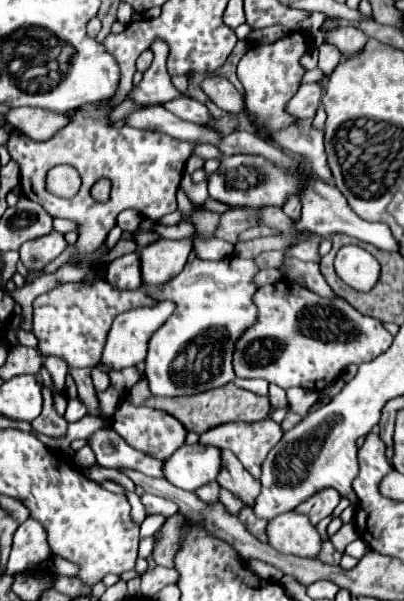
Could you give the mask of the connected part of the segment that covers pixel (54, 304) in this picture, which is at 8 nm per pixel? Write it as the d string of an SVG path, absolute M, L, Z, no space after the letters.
M103 279L87 283L87 287L83 287L83 283L65 283L33 301L33 335L39 339L43 357L61 357L69 369L95 367L113 319L123 311L153 305L157 305L157 301L145 291L115 291Z

